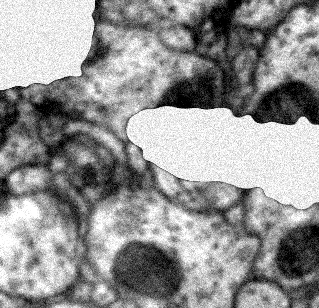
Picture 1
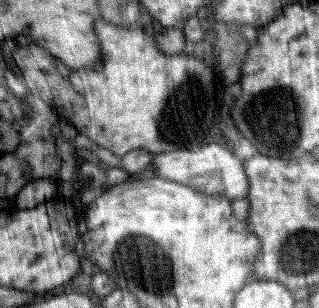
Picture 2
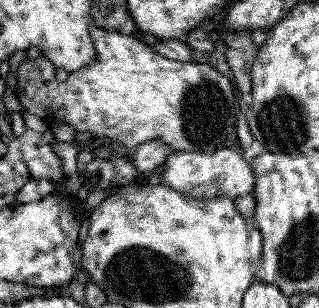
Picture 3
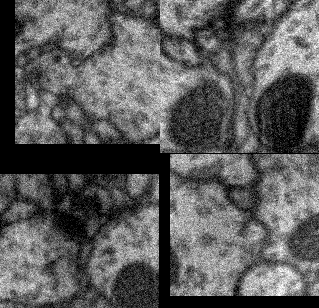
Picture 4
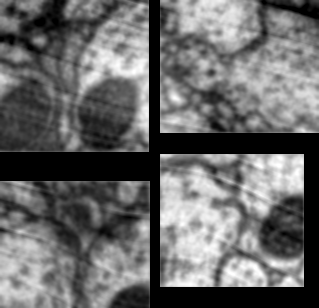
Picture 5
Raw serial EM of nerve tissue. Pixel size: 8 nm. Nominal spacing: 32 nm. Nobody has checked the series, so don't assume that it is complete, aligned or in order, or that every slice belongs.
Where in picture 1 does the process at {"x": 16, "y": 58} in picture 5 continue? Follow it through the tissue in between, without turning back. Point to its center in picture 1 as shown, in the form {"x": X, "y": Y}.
{"x": 184, "y": 39}

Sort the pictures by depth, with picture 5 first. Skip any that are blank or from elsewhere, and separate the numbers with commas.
5, 4, 3, 2, 1

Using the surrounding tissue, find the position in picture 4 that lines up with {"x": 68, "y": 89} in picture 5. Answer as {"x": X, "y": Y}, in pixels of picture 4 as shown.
{"x": 247, "y": 88}

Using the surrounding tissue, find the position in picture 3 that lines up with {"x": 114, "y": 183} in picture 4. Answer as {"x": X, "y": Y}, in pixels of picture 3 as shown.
{"x": 121, "y": 156}

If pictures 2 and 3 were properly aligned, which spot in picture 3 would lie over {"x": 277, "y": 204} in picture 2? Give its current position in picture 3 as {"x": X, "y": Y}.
{"x": 287, "y": 192}

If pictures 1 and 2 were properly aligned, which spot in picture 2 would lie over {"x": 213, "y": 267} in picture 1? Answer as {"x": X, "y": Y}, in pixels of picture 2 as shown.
{"x": 210, "y": 271}

